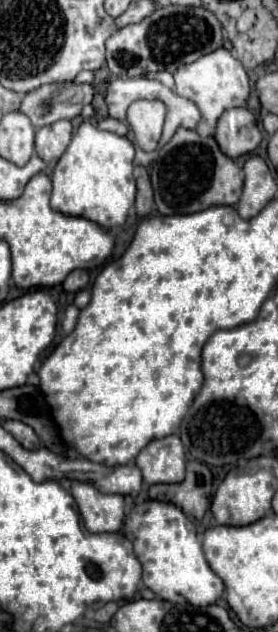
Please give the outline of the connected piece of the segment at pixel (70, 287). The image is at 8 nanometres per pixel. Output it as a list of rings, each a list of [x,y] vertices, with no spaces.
[[[76,269],[74,273],[70,273],[70,275],[66,277],[66,281],[64,281],[64,289],[70,291],[70,293],[76,293],[76,291],[84,289],[84,287],[88,285],[88,281],[90,281],[88,273],[86,273],[84,269]]]

